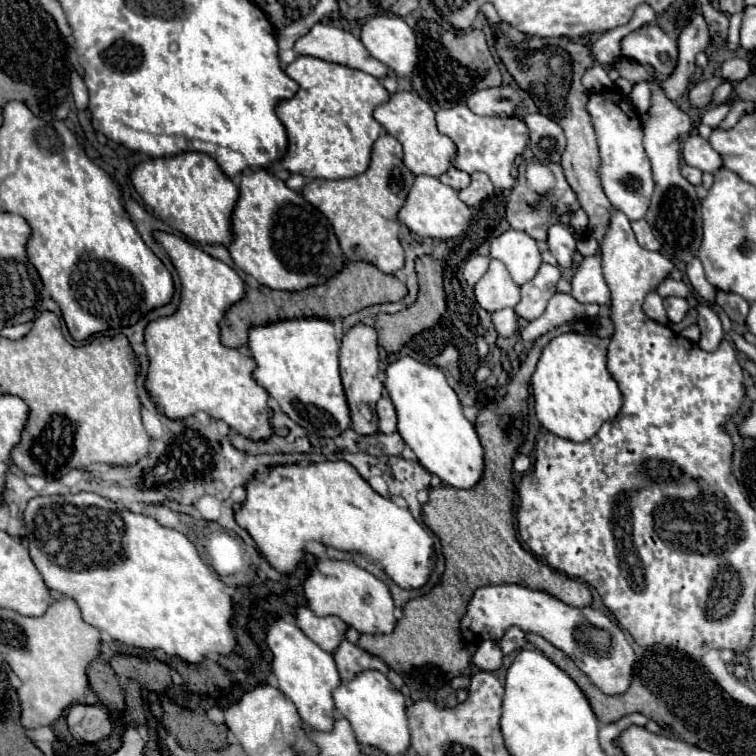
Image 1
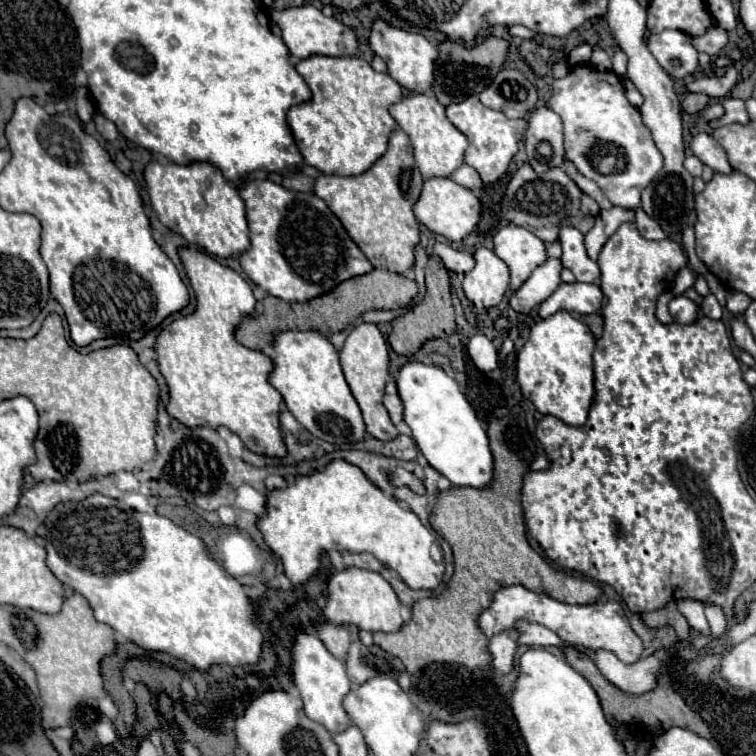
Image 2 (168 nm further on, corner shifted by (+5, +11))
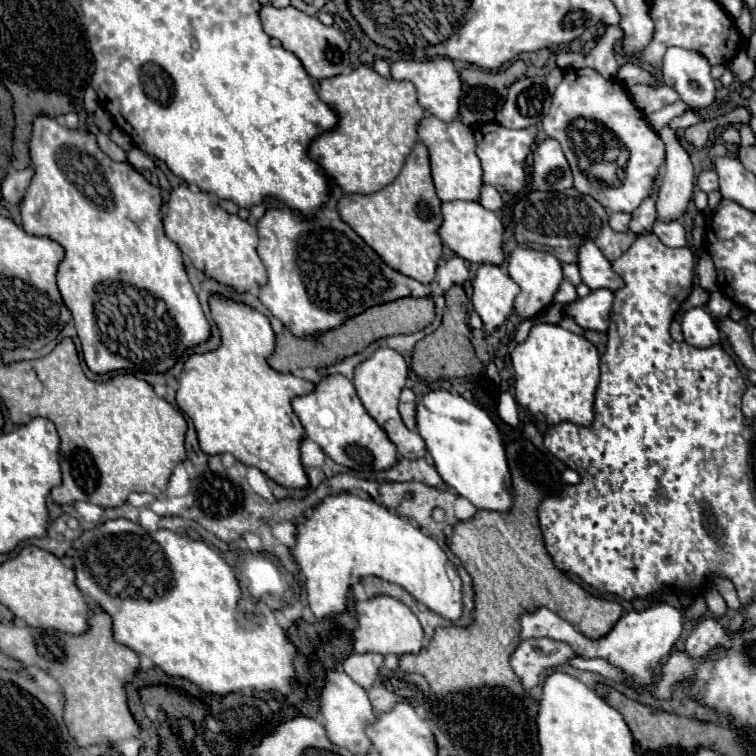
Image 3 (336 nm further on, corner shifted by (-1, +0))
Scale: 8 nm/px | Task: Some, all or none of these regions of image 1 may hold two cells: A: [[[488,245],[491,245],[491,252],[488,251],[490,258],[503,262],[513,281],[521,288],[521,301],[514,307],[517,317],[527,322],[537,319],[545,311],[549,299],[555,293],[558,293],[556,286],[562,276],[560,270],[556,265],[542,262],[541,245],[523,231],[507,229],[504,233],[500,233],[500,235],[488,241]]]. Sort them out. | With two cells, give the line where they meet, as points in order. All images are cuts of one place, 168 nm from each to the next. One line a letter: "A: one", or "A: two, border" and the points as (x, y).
A: two, border (541, 261), (535, 274), (520, 286)

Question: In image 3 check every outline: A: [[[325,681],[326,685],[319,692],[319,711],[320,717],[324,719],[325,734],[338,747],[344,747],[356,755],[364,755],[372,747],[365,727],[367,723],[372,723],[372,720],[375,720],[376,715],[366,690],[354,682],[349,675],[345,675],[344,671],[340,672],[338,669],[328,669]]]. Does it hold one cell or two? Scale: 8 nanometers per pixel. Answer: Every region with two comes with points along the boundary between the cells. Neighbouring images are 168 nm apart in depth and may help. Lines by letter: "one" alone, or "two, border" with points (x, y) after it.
A: one

